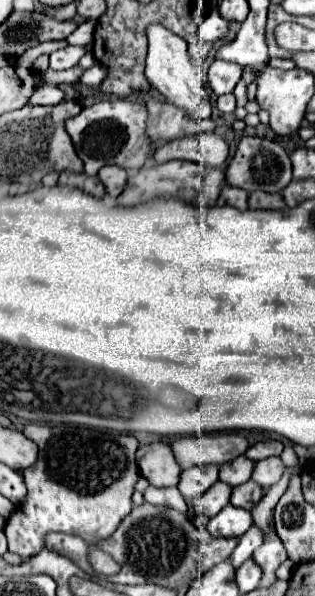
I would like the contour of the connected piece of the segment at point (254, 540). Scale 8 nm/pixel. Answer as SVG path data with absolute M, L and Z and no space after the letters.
M254 523L246 535L242 535L242 539L238 541L238 547L234 549L234 553L230 555L230 563L234 565L234 569L238 569L246 559L252 557L252 553L264 543L264 533L262 529Z

